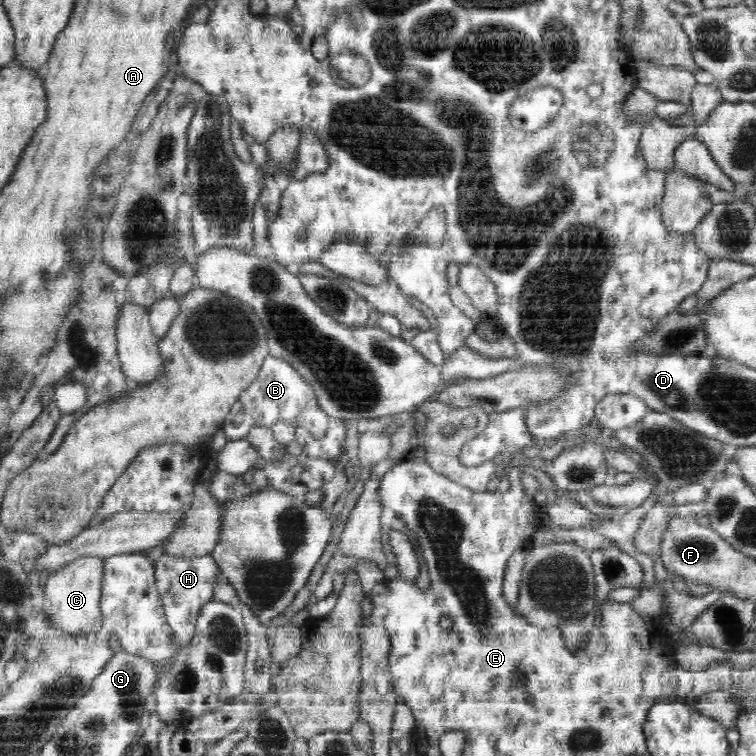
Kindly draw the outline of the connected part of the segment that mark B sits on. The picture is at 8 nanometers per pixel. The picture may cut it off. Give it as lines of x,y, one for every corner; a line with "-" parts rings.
272,355
266,357
257,377
233,404
232,411
224,419
221,429
230,441
245,438
254,426
271,427
276,422
292,424
294,428
304,428
316,437
322,438
328,432
330,418
318,403
318,397
312,385
286,359

